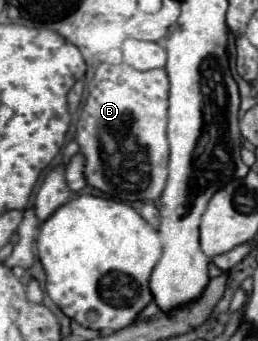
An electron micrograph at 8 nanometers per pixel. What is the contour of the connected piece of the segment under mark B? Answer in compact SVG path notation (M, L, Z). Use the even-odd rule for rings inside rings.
M101 64L89 84L89 96L79 116L75 132L75 142L79 144L79 152L85 156L87 184L121 202L157 200L167 182L169 157L167 124L169 124L169 76L165 74L165 66L153 70L135 70L127 64L117 64L117 66Z

